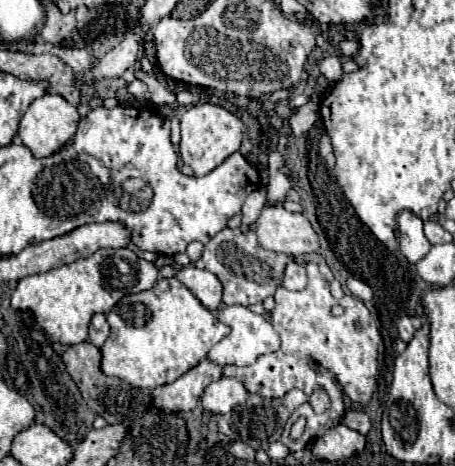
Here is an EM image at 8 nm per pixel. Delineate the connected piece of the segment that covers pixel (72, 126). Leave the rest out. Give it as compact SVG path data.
M47 93L47 95L35 99L23 113L21 123L19 123L19 137L21 137L23 145L27 145L35 157L47 157L47 155L57 153L75 135L77 123L79 123L77 107L67 103L61 95Z

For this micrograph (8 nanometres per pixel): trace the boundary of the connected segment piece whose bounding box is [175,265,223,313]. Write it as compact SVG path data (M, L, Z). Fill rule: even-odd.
M189 265L189 267L183 267L177 271L175 275L211 313L215 313L221 305L221 293L223 293L223 287L221 287L221 281L205 271L205 269L197 269L195 265Z

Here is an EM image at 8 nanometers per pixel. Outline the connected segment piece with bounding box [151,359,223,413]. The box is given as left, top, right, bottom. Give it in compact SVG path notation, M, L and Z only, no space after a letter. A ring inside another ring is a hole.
M209 359L201 361L197 367L175 379L173 383L161 385L151 391L153 407L165 413L177 411L193 411L205 391L205 387L217 379L221 379L221 367L211 363Z

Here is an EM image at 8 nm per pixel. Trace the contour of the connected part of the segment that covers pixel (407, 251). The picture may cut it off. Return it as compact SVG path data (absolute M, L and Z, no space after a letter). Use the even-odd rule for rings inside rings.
M401 211L397 223L401 253L409 259L409 263L417 263L417 259L423 259L431 249L431 243L423 233L423 221L411 211Z

